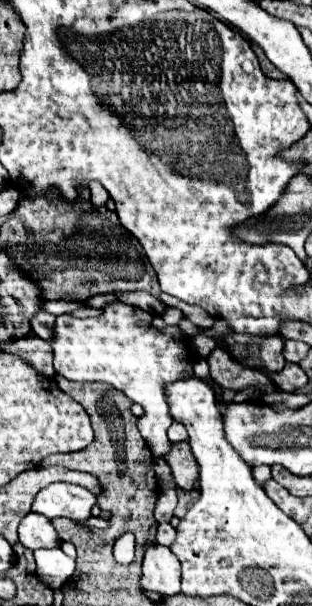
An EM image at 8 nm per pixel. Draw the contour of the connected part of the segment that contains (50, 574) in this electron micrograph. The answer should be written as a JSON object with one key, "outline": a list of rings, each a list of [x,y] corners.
{"outline":[[[60,547],[46,549],[46,553],[34,553],[36,559],[36,573],[42,583],[52,589],[60,589],[74,573],[74,559],[62,553]]]}

